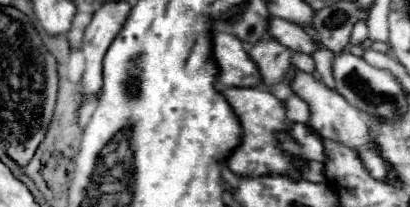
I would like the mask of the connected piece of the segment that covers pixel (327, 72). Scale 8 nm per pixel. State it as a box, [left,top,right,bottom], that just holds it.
[311,46,335,88]

